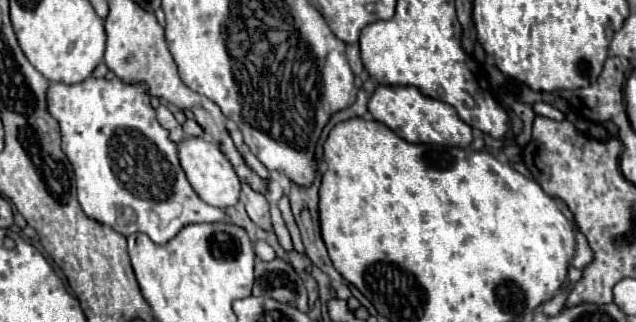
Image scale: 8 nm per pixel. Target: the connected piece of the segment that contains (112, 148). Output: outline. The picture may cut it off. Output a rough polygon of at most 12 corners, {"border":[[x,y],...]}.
{"border":[[50,84],[88,218],[166,244],[228,222],[146,86]]}

